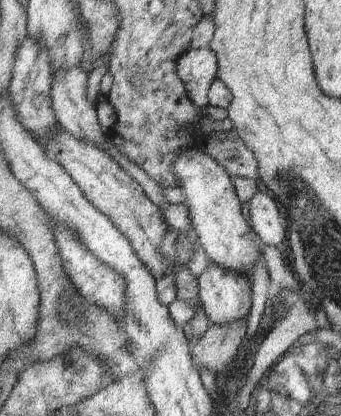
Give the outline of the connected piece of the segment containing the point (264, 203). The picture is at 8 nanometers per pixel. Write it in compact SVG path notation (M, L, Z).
M257 192L249 201L252 227L259 241L266 245L280 246L286 242L286 226L280 222L280 210L272 196Z

